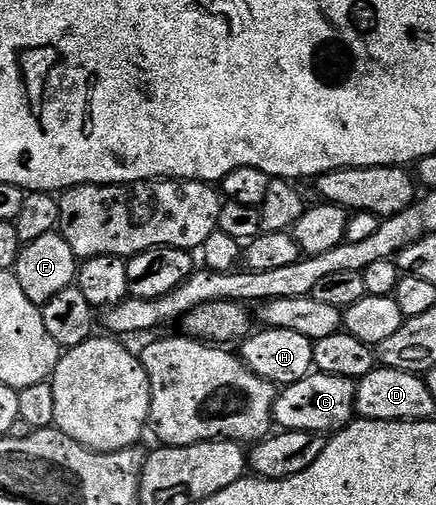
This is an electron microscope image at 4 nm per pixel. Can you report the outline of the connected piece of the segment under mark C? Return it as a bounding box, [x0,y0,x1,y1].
[273,372,357,435]

